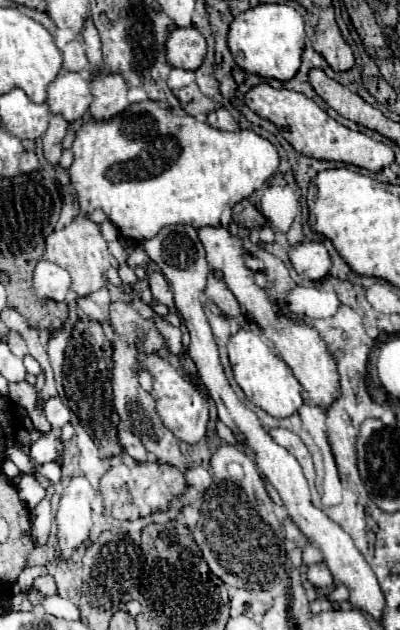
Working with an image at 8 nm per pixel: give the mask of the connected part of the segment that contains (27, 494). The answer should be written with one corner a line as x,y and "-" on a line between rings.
25,474
25,478
21,480
21,484
17,486
19,490
19,496
21,496
21,502
33,510
43,498
45,498
45,490
41,488
41,484
31,476
31,474

